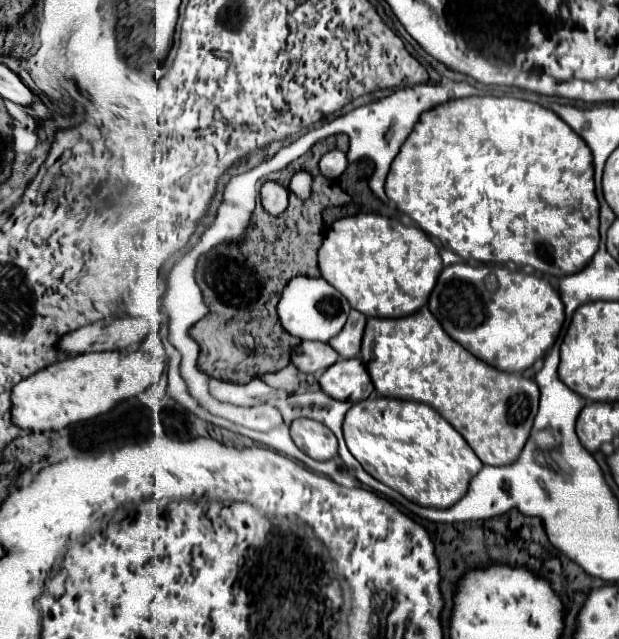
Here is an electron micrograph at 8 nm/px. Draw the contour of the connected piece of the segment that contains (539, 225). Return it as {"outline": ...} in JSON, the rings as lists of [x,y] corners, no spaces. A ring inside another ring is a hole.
{"outline":[[[470,96],[452,100],[448,104],[440,104],[434,110],[428,110],[420,116],[414,130],[402,144],[398,156],[394,158],[388,178],[386,178],[386,194],[390,200],[396,202],[396,206],[408,214],[426,234],[436,238],[446,250],[456,252],[464,260],[480,260],[480,262],[514,262],[518,266],[532,266],[534,270],[550,276],[564,276],[572,274],[580,268],[584,268],[592,256],[598,250],[600,244],[600,204],[594,190],[594,162],[588,146],[584,146],[584,140],[552,110],[520,100],[520,98],[508,98],[508,96]]]}

